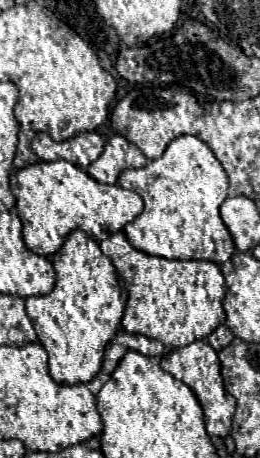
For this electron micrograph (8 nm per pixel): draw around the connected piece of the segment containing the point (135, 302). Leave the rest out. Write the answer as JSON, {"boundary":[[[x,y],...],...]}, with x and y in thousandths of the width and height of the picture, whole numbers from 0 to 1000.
{"boundary":[[[435,509],[381,531],[388,548],[435,570],[450,596],[496,635],[465,710],[496,727],[542,727],[619,745],[642,762],[712,758],[758,740],[804,736],[865,701],[858,648],[873,640],[858,596],[812,570],[665,570],[565,557],[488,526],[481,509]]]}

